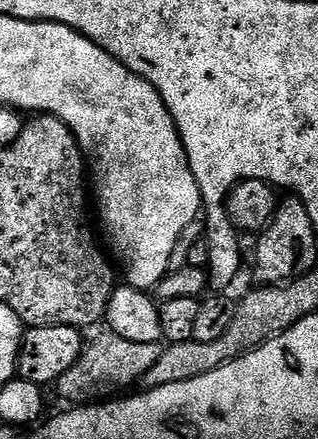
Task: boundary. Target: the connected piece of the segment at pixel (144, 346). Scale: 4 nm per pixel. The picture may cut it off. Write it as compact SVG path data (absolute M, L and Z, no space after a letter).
M111 333L103 334L98 336L93 343L89 342L84 350L80 352L78 361L74 361L74 365L70 365L70 369L66 369L66 373L62 373L62 377L56 380L54 390L68 402L65 404L91 405L97 401L111 400L113 397L127 392L132 389L127 389L127 387L132 387L135 383L139 384L146 373L150 373L150 369L154 369L154 364L158 362L158 357L162 357L164 352L165 344L163 342L126 341L126 337L118 337Z

